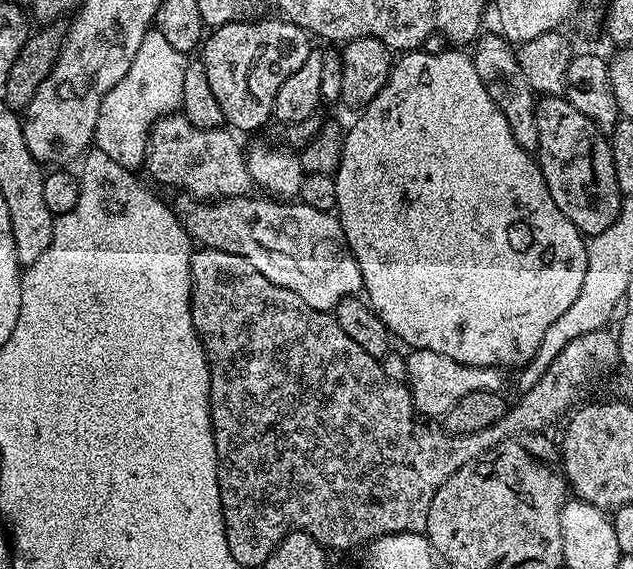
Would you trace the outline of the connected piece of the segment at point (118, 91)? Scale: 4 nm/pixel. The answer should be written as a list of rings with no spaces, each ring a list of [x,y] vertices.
[[[153,28],[147,30],[129,70],[98,106],[93,136],[96,149],[105,152],[111,160],[127,169],[142,167],[153,126],[160,118],[174,113],[182,105],[187,63],[186,55],[170,46],[165,36]]]

